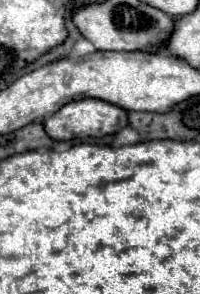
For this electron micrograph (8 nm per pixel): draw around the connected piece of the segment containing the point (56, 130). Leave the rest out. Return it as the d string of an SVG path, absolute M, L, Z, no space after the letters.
M82 99L66 103L54 115L44 119L44 129L48 129L48 135L54 141L86 137L100 139L120 131L126 125L126 111L100 99Z

